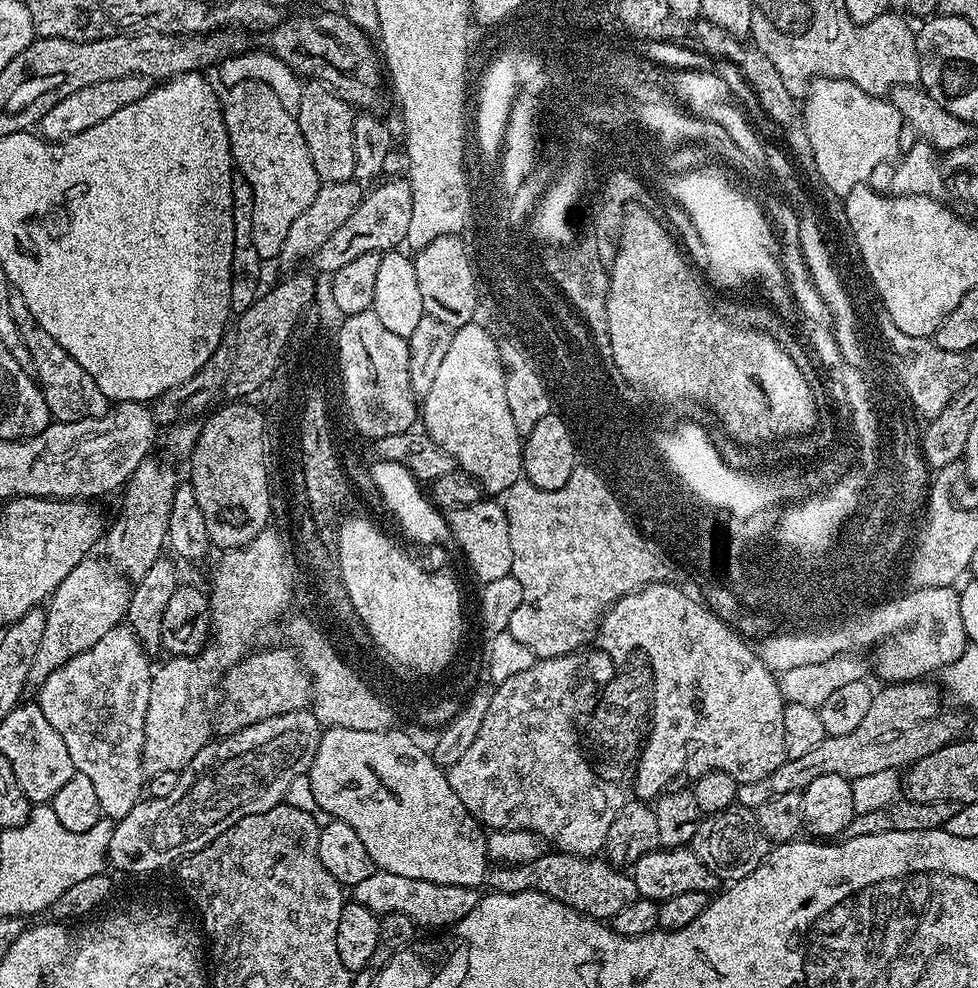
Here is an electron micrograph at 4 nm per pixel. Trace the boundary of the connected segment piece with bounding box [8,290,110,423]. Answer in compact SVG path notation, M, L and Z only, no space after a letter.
M9 291L8 305L10 314L16 320L16 329L20 332L20 341L32 359L30 368L48 407L49 417L62 423L102 418L108 412L110 402L106 394L98 390L98 382L94 382L94 378L90 378L90 374L86 374L86 370L82 370L82 366L78 366L78 362L74 362L74 358L70 358L70 354L66 354L66 350L62 350L62 346L58 346L50 334L46 334L46 330L42 330L42 326L38 326L36 319L28 313L22 294Z

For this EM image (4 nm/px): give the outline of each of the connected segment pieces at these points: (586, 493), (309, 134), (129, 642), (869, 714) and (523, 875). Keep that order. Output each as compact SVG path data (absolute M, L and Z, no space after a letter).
M587 471L576 472L572 478L564 491L542 490L522 478L502 493L510 538L514 538L514 544L510 544L514 546L514 562L522 562L518 558L526 554L526 548L518 546L532 546L532 538L536 538L536 582L521 582L522 602L513 614L516 620L513 636L539 659L573 655L577 651L575 648L582 647L591 636L593 639L597 635L604 613L617 600L647 584L663 581L669 575L652 547L628 528L625 514L613 503L600 480Z
M308 82L300 92L300 105L294 108L294 115L298 126L302 130L302 138L306 138L306 150L310 150L310 162L314 162L314 170L320 175L321 181L338 183L351 180L355 174L354 148L354 108L347 100L340 97L340 93L323 82Z
M121 626L110 630L103 638L98 638L98 642L94 642L94 646L90 646L90 650L70 658L60 668L54 670L38 689L38 695L40 695L38 703L42 714L46 718L46 722L50 722L50 726L54 726L54 730L58 730L58 734L62 734L62 742L66 742L66 750L70 753L70 762L73 769L86 774L86 778L90 778L90 783L94 785L94 791L98 794L98 806L101 813L113 822L120 820L126 814L130 814L132 807L141 799L146 779L146 773L140 762L140 750L144 745L144 718L146 716L146 706L150 700L153 669L151 667L148 668L148 658L145 654L148 655L145 647L136 639L132 629L127 626Z
M920 680L889 683L873 695L870 710L866 710L861 724L850 730L850 734L825 735L815 750L802 754L802 758L785 759L774 774L766 774L766 778L758 778L758 782L737 784L736 804L755 810L762 806L762 802L770 802L774 794L803 792L814 778L822 778L822 774L838 774L853 781L882 770L900 770L912 761L921 760L926 754L951 744L961 735L960 720L948 712L940 716L942 700L932 700L932 696L928 696L935 686L935 683Z
M549 850L544 853L542 858L534 858L534 862L526 862L522 866L492 866L487 871L486 884L492 892L502 894L518 894L519 892L541 892L574 910L578 910L583 916L591 916L594 920L601 922L611 921L618 910L630 906L630 902L638 899L636 887L631 875L625 869L618 868L599 855L594 856L575 856L569 852L559 850Z

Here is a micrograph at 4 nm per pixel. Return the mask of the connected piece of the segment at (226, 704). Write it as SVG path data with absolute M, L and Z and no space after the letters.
M283 647L265 652L253 650L224 671L218 681L220 705L214 708L214 728L220 736L229 736L271 716L299 712L309 703L308 673L298 667L297 653L291 647Z

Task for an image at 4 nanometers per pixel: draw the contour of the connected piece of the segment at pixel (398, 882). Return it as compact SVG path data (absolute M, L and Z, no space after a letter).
M373 870L370 878L362 878L362 882L355 884L350 896L355 903L366 906L374 913L406 914L406 918L418 926L429 924L432 928L447 930L477 905L480 894L476 888L426 882L422 878L402 878L402 874Z

